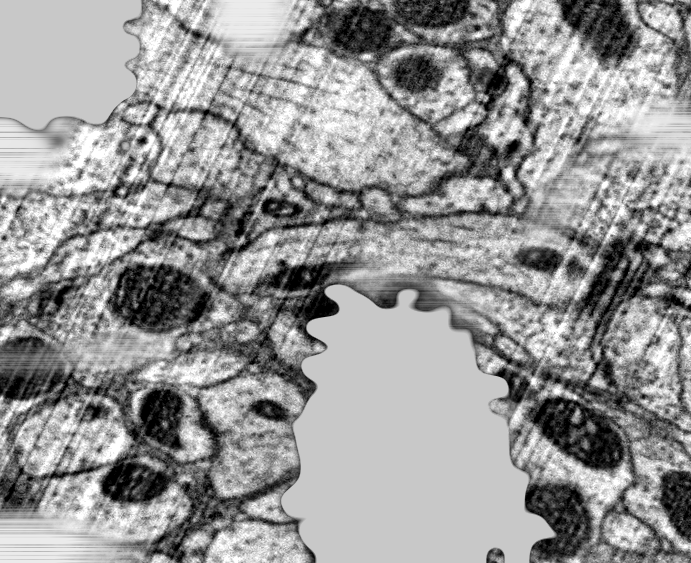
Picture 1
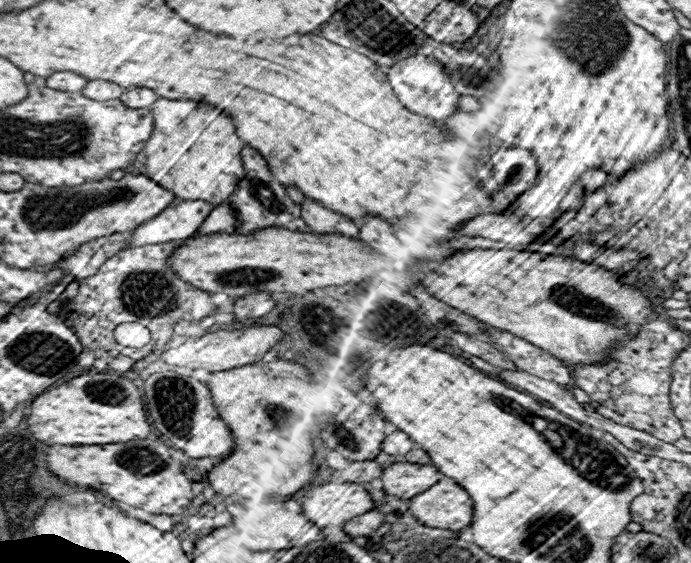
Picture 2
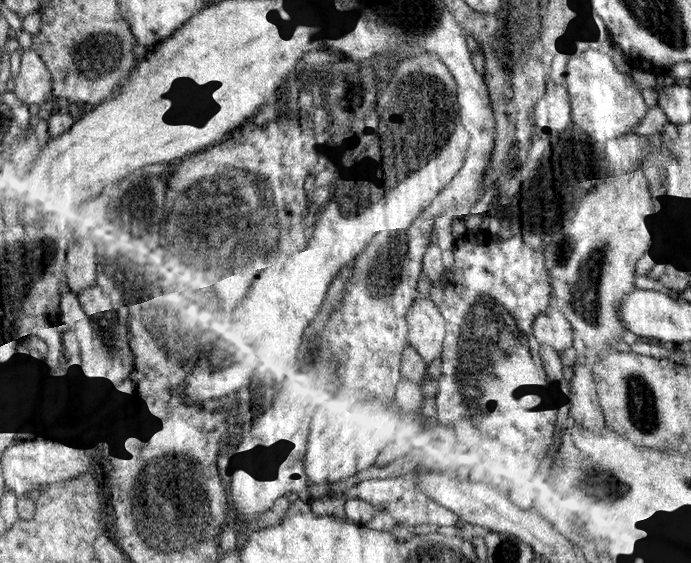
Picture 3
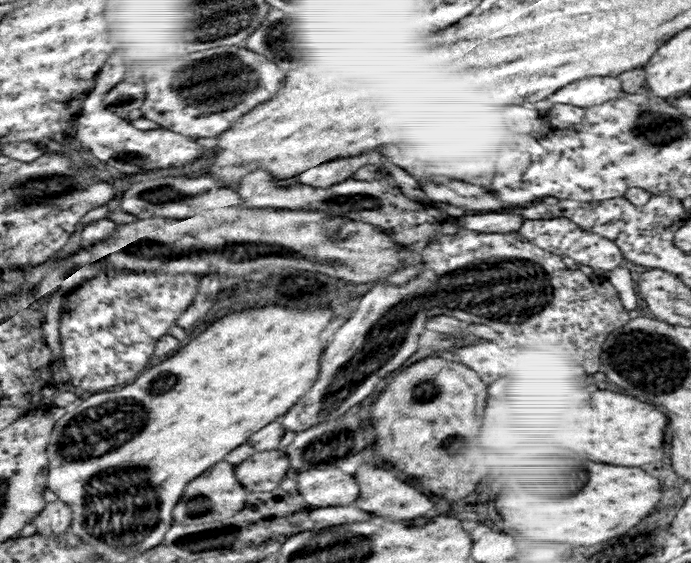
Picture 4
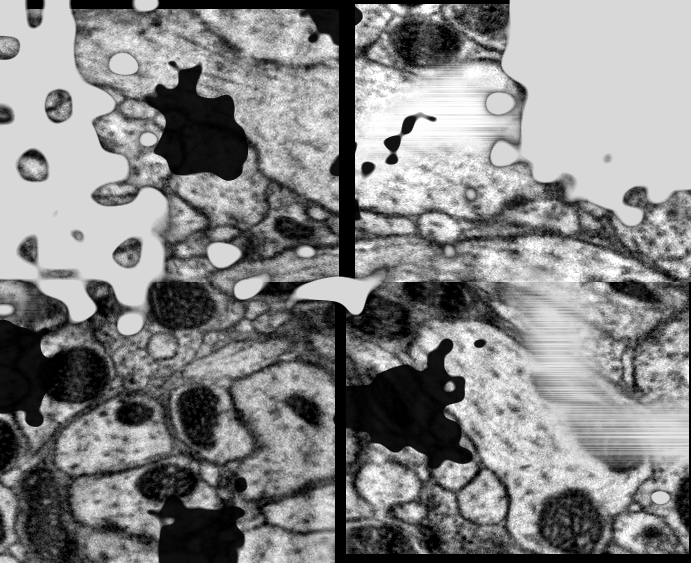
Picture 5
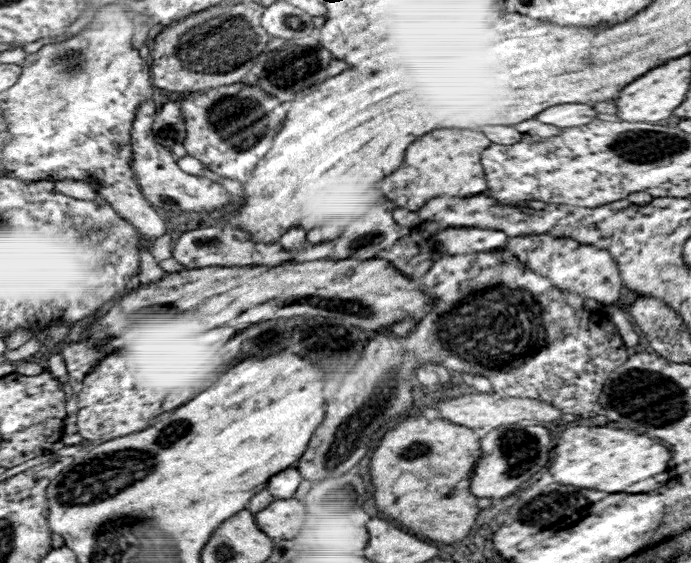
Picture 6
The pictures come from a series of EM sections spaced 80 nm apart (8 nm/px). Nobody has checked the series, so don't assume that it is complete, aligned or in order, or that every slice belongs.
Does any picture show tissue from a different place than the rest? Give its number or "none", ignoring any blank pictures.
3

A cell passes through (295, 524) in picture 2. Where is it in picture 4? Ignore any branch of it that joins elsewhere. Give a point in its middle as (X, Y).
(381, 493)

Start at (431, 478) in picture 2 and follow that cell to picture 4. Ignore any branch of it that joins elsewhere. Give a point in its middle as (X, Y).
(261, 472)

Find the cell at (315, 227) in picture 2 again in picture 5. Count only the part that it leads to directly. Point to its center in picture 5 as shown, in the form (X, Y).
(379, 226)

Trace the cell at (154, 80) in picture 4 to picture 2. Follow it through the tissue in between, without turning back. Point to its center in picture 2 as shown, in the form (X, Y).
(420, 84)

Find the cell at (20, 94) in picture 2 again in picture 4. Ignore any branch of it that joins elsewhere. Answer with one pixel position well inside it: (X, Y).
(686, 56)

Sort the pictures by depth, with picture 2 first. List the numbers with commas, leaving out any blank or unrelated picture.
2, 5, 1, 6, 4

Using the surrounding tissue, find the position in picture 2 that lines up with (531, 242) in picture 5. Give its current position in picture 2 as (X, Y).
(458, 253)

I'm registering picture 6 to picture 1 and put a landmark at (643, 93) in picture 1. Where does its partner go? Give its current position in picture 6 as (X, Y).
(28, 144)

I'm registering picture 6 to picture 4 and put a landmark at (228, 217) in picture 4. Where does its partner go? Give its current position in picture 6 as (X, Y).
(256, 277)

